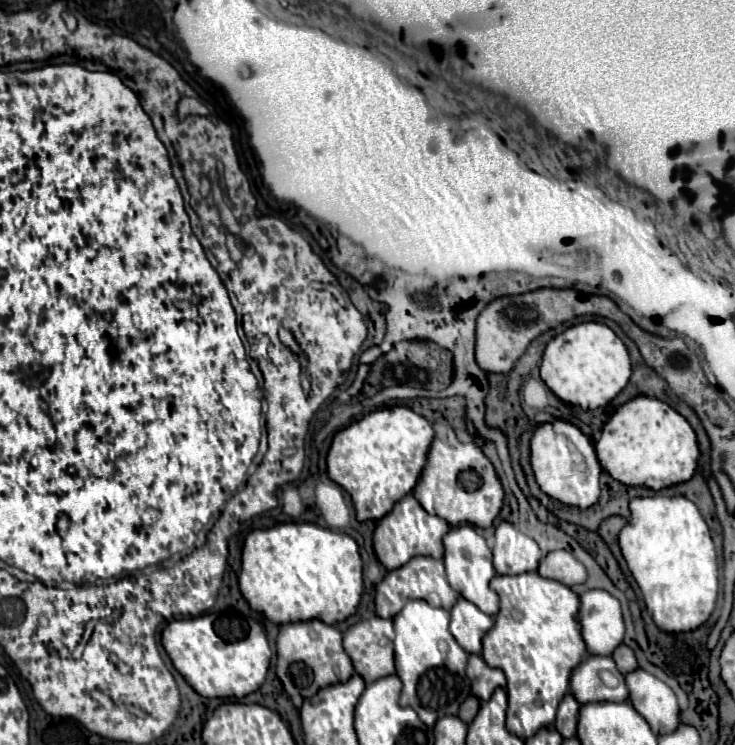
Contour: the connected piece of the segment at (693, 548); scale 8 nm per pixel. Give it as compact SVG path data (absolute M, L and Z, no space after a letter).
M684 496L634 498L630 502L630 512L632 512L632 520L620 532L620 548L622 548L622 554L628 562L632 576L636 578L636 582L644 594L648 612L652 614L656 626L662 628L664 632L696 630L710 618L710 614L716 606L716 598L718 598L716 550L714 550L714 542L710 538L710 530L704 522L702 514L694 506L694 502L690 502Z

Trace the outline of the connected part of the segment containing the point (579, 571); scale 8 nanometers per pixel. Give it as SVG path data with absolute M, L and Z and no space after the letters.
M568 550L548 552L542 562L542 568L538 566L538 574L542 574L544 578L564 582L566 586L584 584L588 578L586 566Z

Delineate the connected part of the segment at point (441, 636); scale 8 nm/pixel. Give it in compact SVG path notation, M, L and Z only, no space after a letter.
M408 600L394 616L394 660L402 680L402 706L412 706L428 726L442 716L458 714L460 704L470 696L472 682L466 676L468 652L450 634L450 612L434 608L424 600Z

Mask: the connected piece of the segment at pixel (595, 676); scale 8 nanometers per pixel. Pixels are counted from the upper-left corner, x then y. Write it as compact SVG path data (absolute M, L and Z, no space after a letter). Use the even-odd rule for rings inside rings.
M588 656L580 666L576 666L576 674L572 674L572 694L580 704L590 702L626 702L628 688L624 676L618 672L614 660L610 656ZM602 672L610 672L618 682L616 686L608 686L602 680Z

